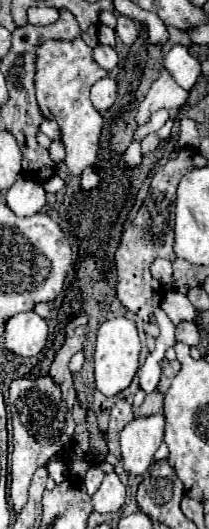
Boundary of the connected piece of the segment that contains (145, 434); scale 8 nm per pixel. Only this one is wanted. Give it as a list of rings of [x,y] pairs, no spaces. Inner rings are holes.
[[[163,413],[135,417],[121,431],[121,461],[129,475],[141,475],[153,463],[153,455],[163,441]]]

